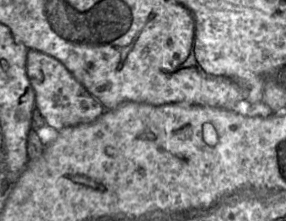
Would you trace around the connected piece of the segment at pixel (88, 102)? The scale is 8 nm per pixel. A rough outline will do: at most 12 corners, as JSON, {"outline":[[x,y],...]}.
{"outline":[[29,49],[37,108],[60,131],[105,108],[56,58]]}

